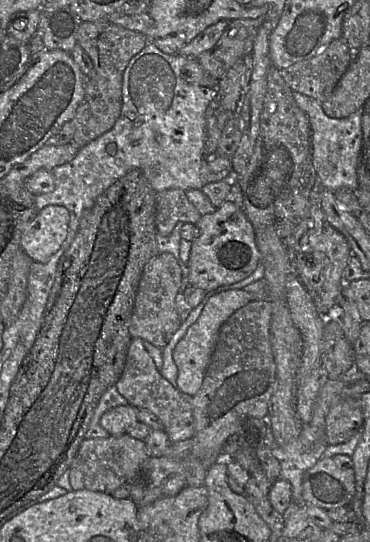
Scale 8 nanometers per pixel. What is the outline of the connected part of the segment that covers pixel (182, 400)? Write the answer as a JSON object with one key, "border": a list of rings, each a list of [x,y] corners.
{"border":[[[141,338],[132,339],[124,371],[115,386],[130,405],[147,409],[158,417],[171,443],[194,436],[193,397],[179,391],[161,375]]]}

